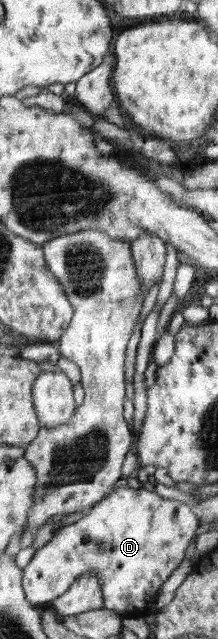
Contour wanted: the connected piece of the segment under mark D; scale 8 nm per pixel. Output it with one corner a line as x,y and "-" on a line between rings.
119,487
84,517
55,531
51,540
33,555
23,570
27,598
36,606
49,606
66,593
80,576
94,574
103,583
106,609
117,611
122,616
143,614
158,597
164,581
168,581
180,563
186,560
186,549
190,547
188,543
194,541
200,524
199,517
187,503
165,499
155,491

